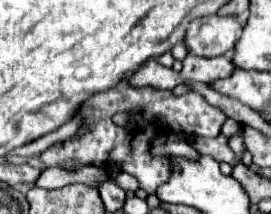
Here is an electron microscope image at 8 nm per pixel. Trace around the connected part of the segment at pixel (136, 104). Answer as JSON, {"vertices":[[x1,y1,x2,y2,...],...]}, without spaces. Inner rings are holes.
{"vertices":[[126,81,116,85,114,89,106,93,98,93,86,101,86,107,82,109,86,117,86,125,92,125,92,133,86,133,82,137,74,135,68,141,56,143,50,149,46,149,40,157,40,161,46,167,58,167,66,159,78,159,82,165,88,165,90,161,104,161,108,165,116,163,122,167,122,171,134,175,140,181,140,189,146,193,156,193,156,189,168,181,170,177,170,157,152,157,150,147,152,141,172,131,180,139,186,139,190,135,200,137,216,137,220,133,220,127,224,125,226,117,220,109,214,109,208,105,208,101,200,93,188,93,182,97,174,97,170,91,158,91,152,87,134,89],[118,111,130,111,132,117,124,127,116,127,112,123,112,115]]}

